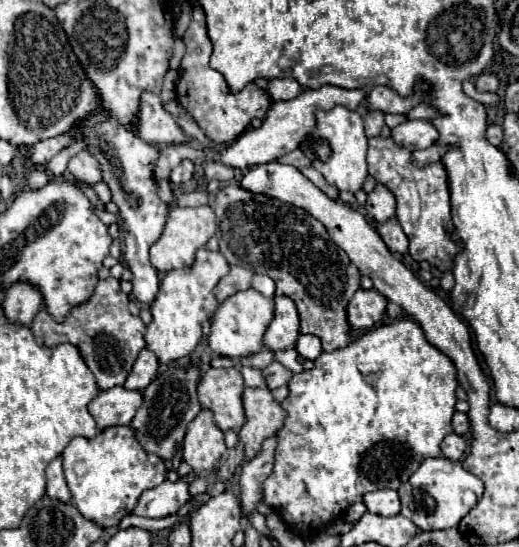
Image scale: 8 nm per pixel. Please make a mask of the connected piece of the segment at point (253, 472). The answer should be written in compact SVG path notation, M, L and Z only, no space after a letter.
M276 437L266 439L262 451L252 461L248 461L240 471L240 503L244 517L252 515L256 511L256 505L262 501L262 485L272 473L274 449Z

